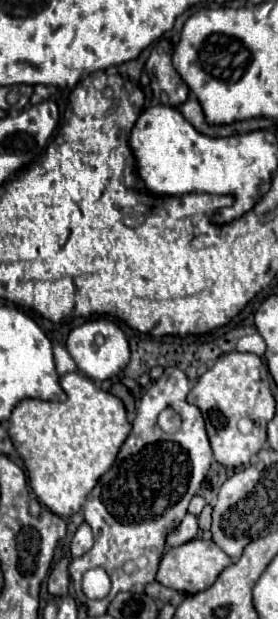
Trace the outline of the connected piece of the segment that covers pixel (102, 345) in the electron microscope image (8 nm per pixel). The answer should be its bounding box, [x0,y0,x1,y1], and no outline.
[67,318,131,380]

